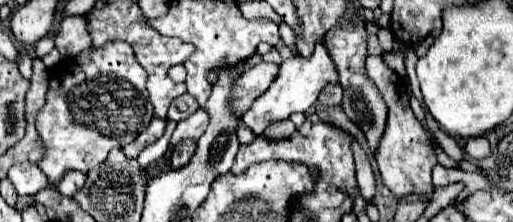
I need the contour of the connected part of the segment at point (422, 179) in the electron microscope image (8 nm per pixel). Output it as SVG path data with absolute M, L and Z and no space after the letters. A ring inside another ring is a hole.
M368 57L366 59L366 75L374 85L378 87L384 103L388 105L388 121L386 121L386 133L382 135L382 141L378 143L376 149L376 161L380 175L388 189L398 197L406 197L410 193L416 195L428 195L432 199L434 195L434 185L432 185L432 169L438 163L436 161L436 151L432 147L430 137L422 129L422 125L416 121L410 101L408 101L408 83L400 75L396 75L382 57Z

